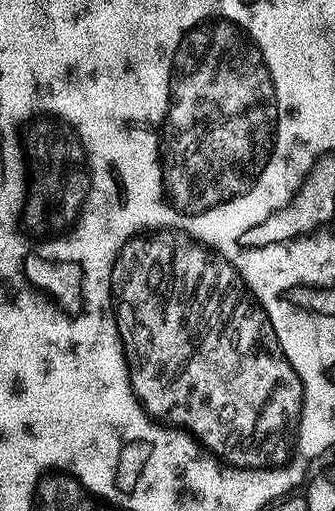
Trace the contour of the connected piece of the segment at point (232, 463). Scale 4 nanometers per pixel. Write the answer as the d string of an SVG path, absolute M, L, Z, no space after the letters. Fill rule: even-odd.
M146 223L146 227L134 227L134 231L118 243L118 251L114 251L110 264L112 271L106 271L106 307L110 307L114 335L118 335L118 355L124 355L126 387L130 387L134 407L142 411L142 419L146 419L150 427L158 427L158 431L170 431L170 435L190 439L190 447L198 451L198 459L210 459L218 471L230 471L230 475L234 475L234 471L246 471L246 475L278 475L278 471L290 471L290 467L298 463L298 451L302 451L306 394L296 389L290 351L286 351L286 343L280 342L282 335L278 335L278 327L274 327L270 307L266 307L266 303L262 303L262 295L250 287L250 279L242 275L242 267L238 267L238 263L222 251L222 247L214 247L210 239L202 239L202 235L194 235L190 227L178 227L178 223Z

